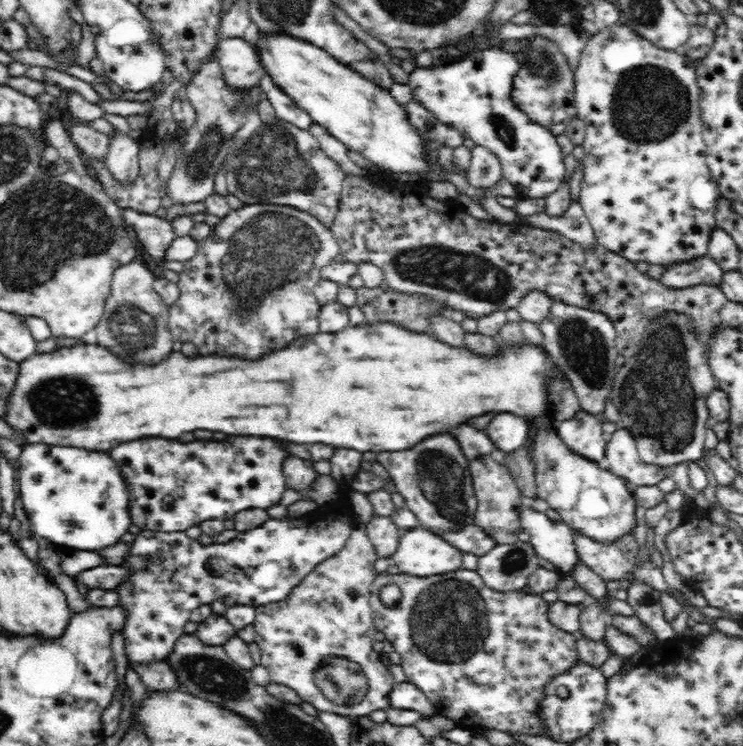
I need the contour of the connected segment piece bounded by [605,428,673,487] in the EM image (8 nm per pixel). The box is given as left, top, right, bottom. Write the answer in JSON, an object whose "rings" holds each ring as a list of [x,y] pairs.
{"rings":[[[624,428],[617,429],[608,437],[605,456],[610,463],[610,470],[636,487],[654,486],[664,477],[672,476],[673,468],[642,461],[635,439],[636,436]]]}

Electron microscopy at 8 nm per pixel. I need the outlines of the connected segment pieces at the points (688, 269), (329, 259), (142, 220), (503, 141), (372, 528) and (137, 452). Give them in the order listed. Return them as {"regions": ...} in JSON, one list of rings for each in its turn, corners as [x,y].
{"regions":[[[[706,253],[700,258],[668,266],[662,276],[668,286],[679,289],[704,282],[720,286],[723,274],[720,265]]],[[[250,204],[231,211],[210,229],[204,240],[197,241],[196,254],[183,262],[183,270],[179,272],[179,280],[176,282],[180,294],[178,300],[169,306],[168,326],[173,339],[196,344],[198,352],[236,352],[236,356],[262,356],[264,352],[268,352],[268,348],[284,348],[284,344],[296,340],[296,337],[318,333],[321,304],[317,301],[313,289],[322,279],[321,268],[332,263],[339,253],[339,244],[329,227],[302,210],[274,204]]],[[[123,210],[125,224],[138,237],[138,242],[143,244],[144,250],[152,256],[152,262],[164,264],[165,250],[177,237],[170,221],[156,215],[148,215],[136,210]]],[[[500,46],[490,47],[472,56],[465,53],[460,61],[449,65],[434,65],[431,68],[418,68],[410,74],[409,86],[412,90],[413,100],[420,102],[429,111],[434,113],[436,119],[443,124],[456,128],[464,138],[470,138],[476,146],[484,146],[496,154],[500,161],[503,178],[516,189],[521,199],[546,199],[565,179],[564,154],[556,142],[557,136],[550,136],[550,130],[542,125],[530,122],[528,115],[519,110],[512,101],[514,78],[518,76],[524,62],[519,62],[516,55],[502,50]]],[[[376,514],[363,527],[375,546],[378,558],[392,557],[398,549],[400,537],[407,531],[398,527],[389,516]]],[[[228,436],[224,442],[178,442],[178,440],[168,440],[168,438],[142,438],[142,440],[132,440],[132,442],[124,442],[118,444],[116,448],[112,448],[110,458],[116,463],[117,470],[120,471],[122,478],[125,480],[125,488],[130,492],[130,520],[134,526],[140,529],[149,531],[162,531],[162,532],[178,532],[185,531],[190,526],[199,525],[202,521],[210,519],[225,520],[232,518],[237,512],[246,510],[247,508],[262,508],[266,509],[270,506],[280,504],[282,493],[286,488],[285,476],[283,473],[283,460],[289,454],[286,450],[282,450],[282,446],[276,440],[270,438],[258,438],[258,436]]]]}

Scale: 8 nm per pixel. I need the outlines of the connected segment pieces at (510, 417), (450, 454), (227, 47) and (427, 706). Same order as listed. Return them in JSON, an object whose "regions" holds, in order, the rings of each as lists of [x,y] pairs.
{"regions":[[[[500,412],[488,424],[486,434],[495,444],[498,453],[507,454],[526,444],[528,429],[527,418],[512,412]]],[[[436,434],[430,438],[424,438],[412,448],[380,452],[378,456],[372,457],[389,472],[397,492],[406,499],[406,508],[415,514],[422,528],[442,536],[448,531],[454,529],[457,531],[460,526],[475,524],[475,519],[472,520],[472,516],[477,510],[478,500],[475,497],[472,478],[470,478],[469,458],[464,458],[464,453],[460,450],[458,442],[450,434]]],[[[250,36],[220,39],[216,47],[223,76],[236,90],[249,89],[267,74],[259,49]]],[[[411,681],[394,684],[394,689],[391,693],[391,706],[394,708],[415,710],[424,717],[430,717],[435,714],[432,701],[429,701],[426,694]]]]}

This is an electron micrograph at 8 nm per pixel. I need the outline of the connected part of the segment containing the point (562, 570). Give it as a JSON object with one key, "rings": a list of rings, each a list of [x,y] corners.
{"rings":[[[524,500],[518,505],[518,511],[522,528],[529,534],[529,544],[537,556],[548,560],[562,579],[570,578],[570,570],[580,562],[572,528],[551,520],[545,512],[536,511]]]}

